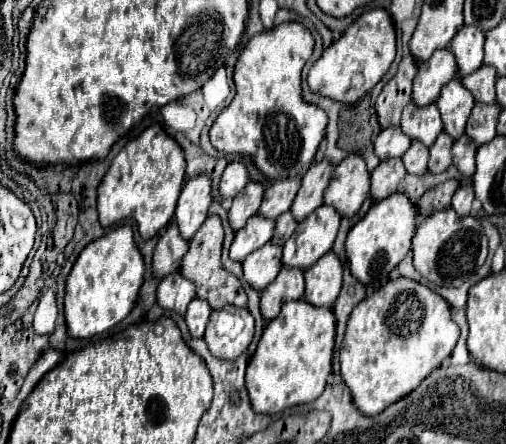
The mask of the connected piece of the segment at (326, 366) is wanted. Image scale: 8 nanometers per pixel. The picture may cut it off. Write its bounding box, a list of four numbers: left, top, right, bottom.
[246,299,336,415]

